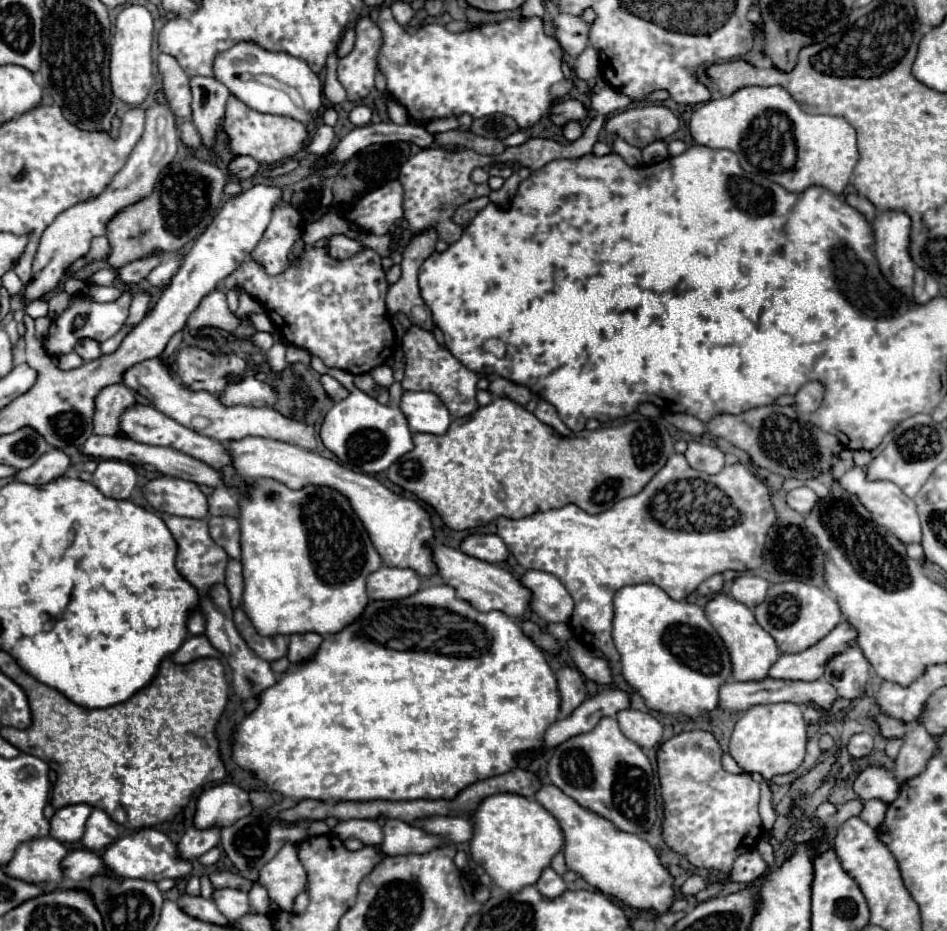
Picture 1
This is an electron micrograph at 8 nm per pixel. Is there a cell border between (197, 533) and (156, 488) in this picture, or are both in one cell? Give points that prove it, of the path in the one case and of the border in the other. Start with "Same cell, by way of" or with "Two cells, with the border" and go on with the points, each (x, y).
Two cells, with the border (160, 514), (168, 513), (169, 515), (188, 517), (191, 519), (208, 518)

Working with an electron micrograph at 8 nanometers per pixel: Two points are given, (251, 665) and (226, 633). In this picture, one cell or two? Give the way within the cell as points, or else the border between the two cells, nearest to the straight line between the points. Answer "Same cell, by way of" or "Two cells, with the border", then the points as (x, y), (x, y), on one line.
Same cell, by way of (243, 646)

